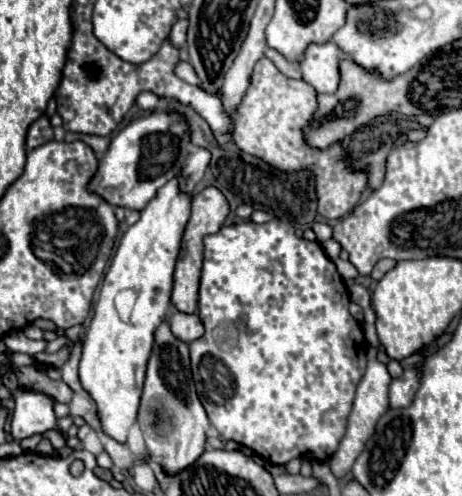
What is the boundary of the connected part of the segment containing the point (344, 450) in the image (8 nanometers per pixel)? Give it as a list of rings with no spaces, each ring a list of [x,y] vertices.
[[[353,284],[349,288],[349,294],[351,294],[351,300],[357,302],[364,312],[363,330],[365,330],[365,338],[367,338],[367,372],[357,388],[357,394],[355,394],[355,404],[353,404],[353,410],[351,410],[351,416],[349,416],[349,428],[339,444],[339,450],[335,452],[335,456],[329,460],[329,468],[331,472],[335,474],[337,480],[341,480],[353,466],[355,458],[361,454],[361,450],[365,448],[365,442],[369,440],[369,436],[373,434],[375,430],[375,424],[377,420],[387,412],[389,408],[389,400],[387,400],[387,392],[389,392],[389,384],[391,384],[391,376],[385,368],[385,364],[381,364],[377,360],[377,352],[379,352],[379,338],[377,338],[377,332],[375,327],[376,314],[371,306],[371,298],[367,288],[363,288],[361,284]]]

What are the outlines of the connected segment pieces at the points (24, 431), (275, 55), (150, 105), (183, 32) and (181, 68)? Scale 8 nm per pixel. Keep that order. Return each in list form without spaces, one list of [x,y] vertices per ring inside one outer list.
[[[19,388],[15,392],[15,410],[11,418],[11,434],[15,440],[29,438],[33,434],[43,434],[51,430],[57,422],[53,412],[55,398],[33,390],[33,388]]]
[[[267,50],[267,54],[265,54],[285,76],[289,76],[289,78],[295,78],[295,80],[299,80],[301,78],[301,72],[299,72],[299,68],[297,68],[297,64],[291,64],[289,60],[285,60],[279,52],[275,52],[275,50]]]
[[[141,92],[137,96],[137,104],[143,108],[143,110],[155,110],[155,106],[159,104],[159,96],[153,94],[153,92]]]
[[[179,20],[175,26],[173,26],[173,30],[171,30],[171,44],[175,46],[175,48],[181,48],[183,44],[185,44],[185,36],[187,36],[187,20]]]
[[[179,62],[177,64],[177,76],[193,86],[201,86],[201,80],[197,80],[197,72],[193,72],[193,66],[189,62]]]

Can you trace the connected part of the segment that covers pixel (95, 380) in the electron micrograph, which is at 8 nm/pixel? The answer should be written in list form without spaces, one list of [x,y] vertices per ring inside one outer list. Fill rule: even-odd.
[[[173,178],[141,210],[141,218],[127,228],[117,246],[117,252],[103,278],[93,320],[87,328],[83,356],[79,364],[79,378],[83,388],[97,404],[103,432],[117,442],[127,440],[127,432],[137,418],[147,360],[153,348],[153,332],[169,314],[173,268],[191,212],[189,202],[191,196],[181,194],[179,182],[177,178]],[[125,288],[137,290],[135,324],[123,322],[115,310],[115,296]]]

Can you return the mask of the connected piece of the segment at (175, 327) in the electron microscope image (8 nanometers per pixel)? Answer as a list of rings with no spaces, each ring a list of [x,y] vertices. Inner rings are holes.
[[[171,310],[171,330],[177,338],[181,338],[183,342],[193,342],[195,338],[203,336],[203,324],[201,318],[197,314],[185,314],[185,312],[177,312]]]

